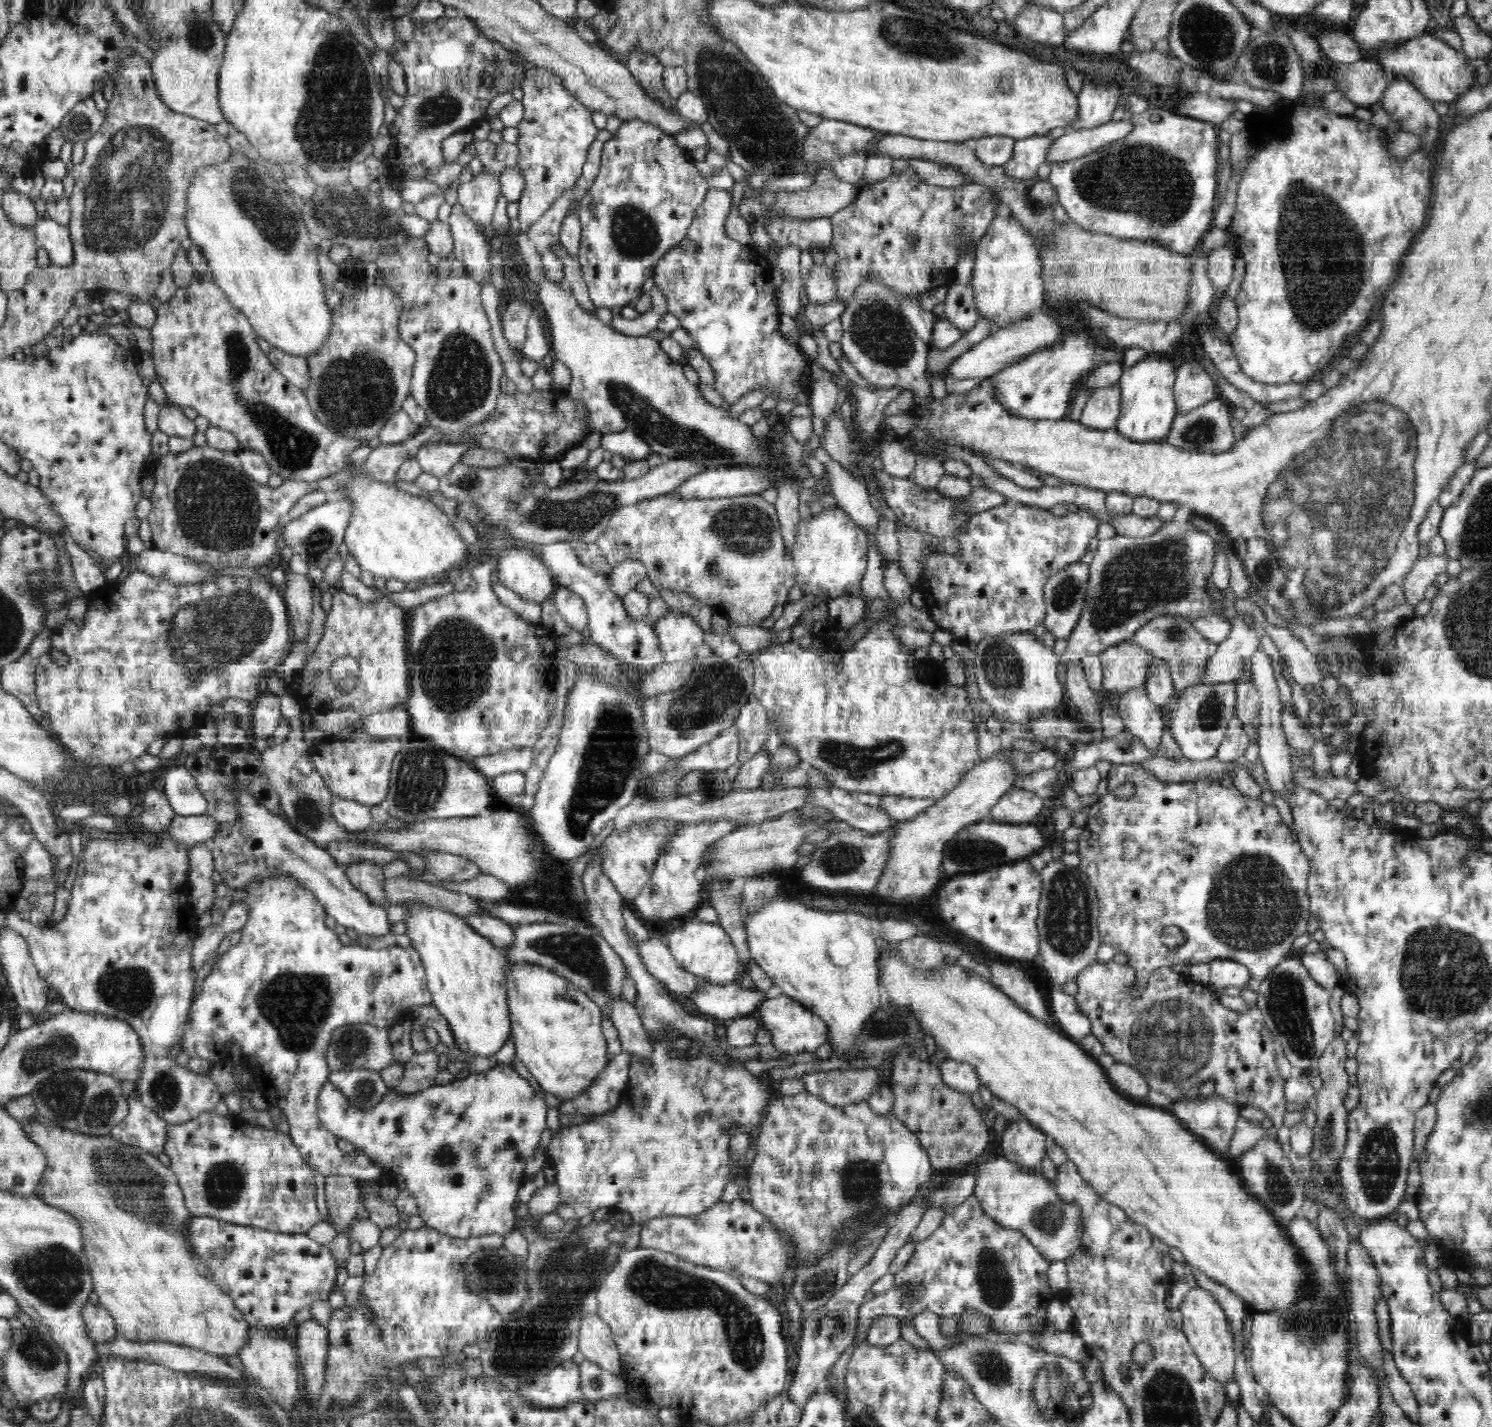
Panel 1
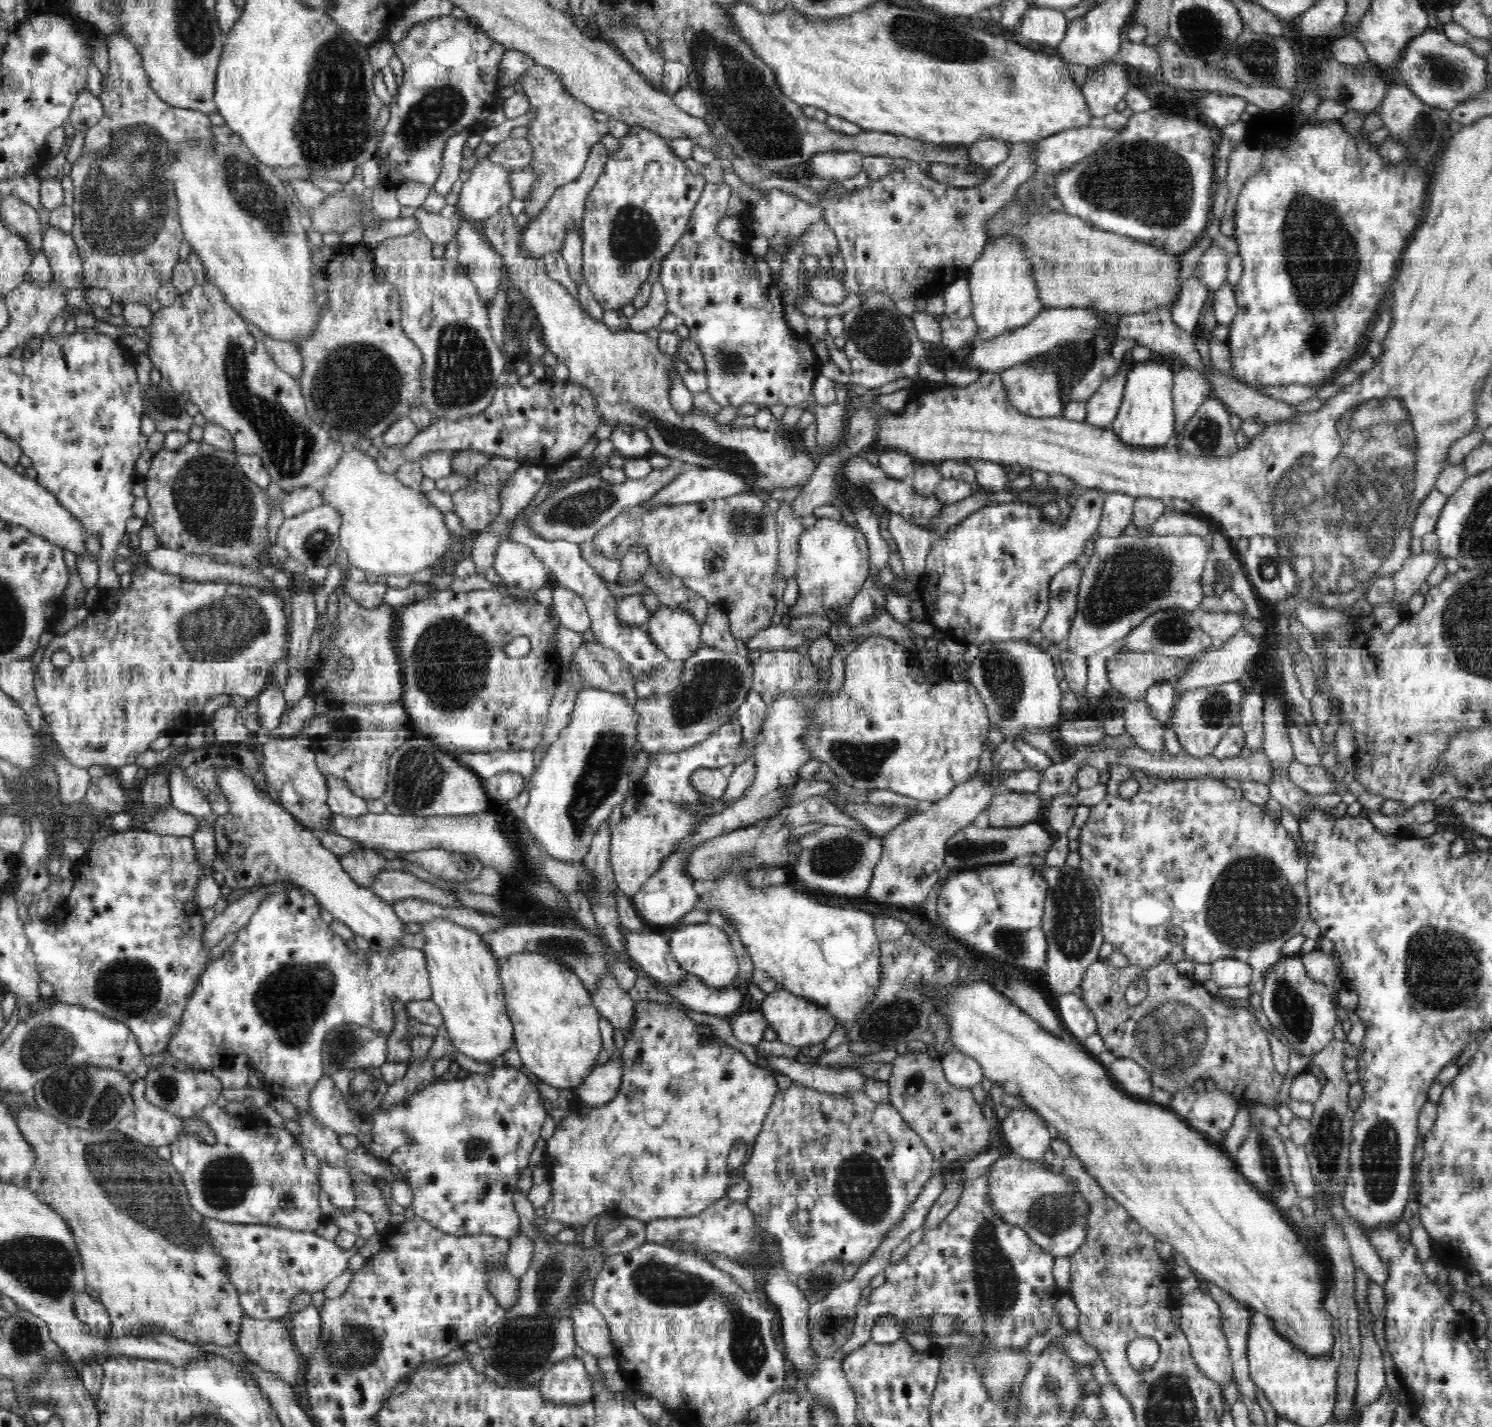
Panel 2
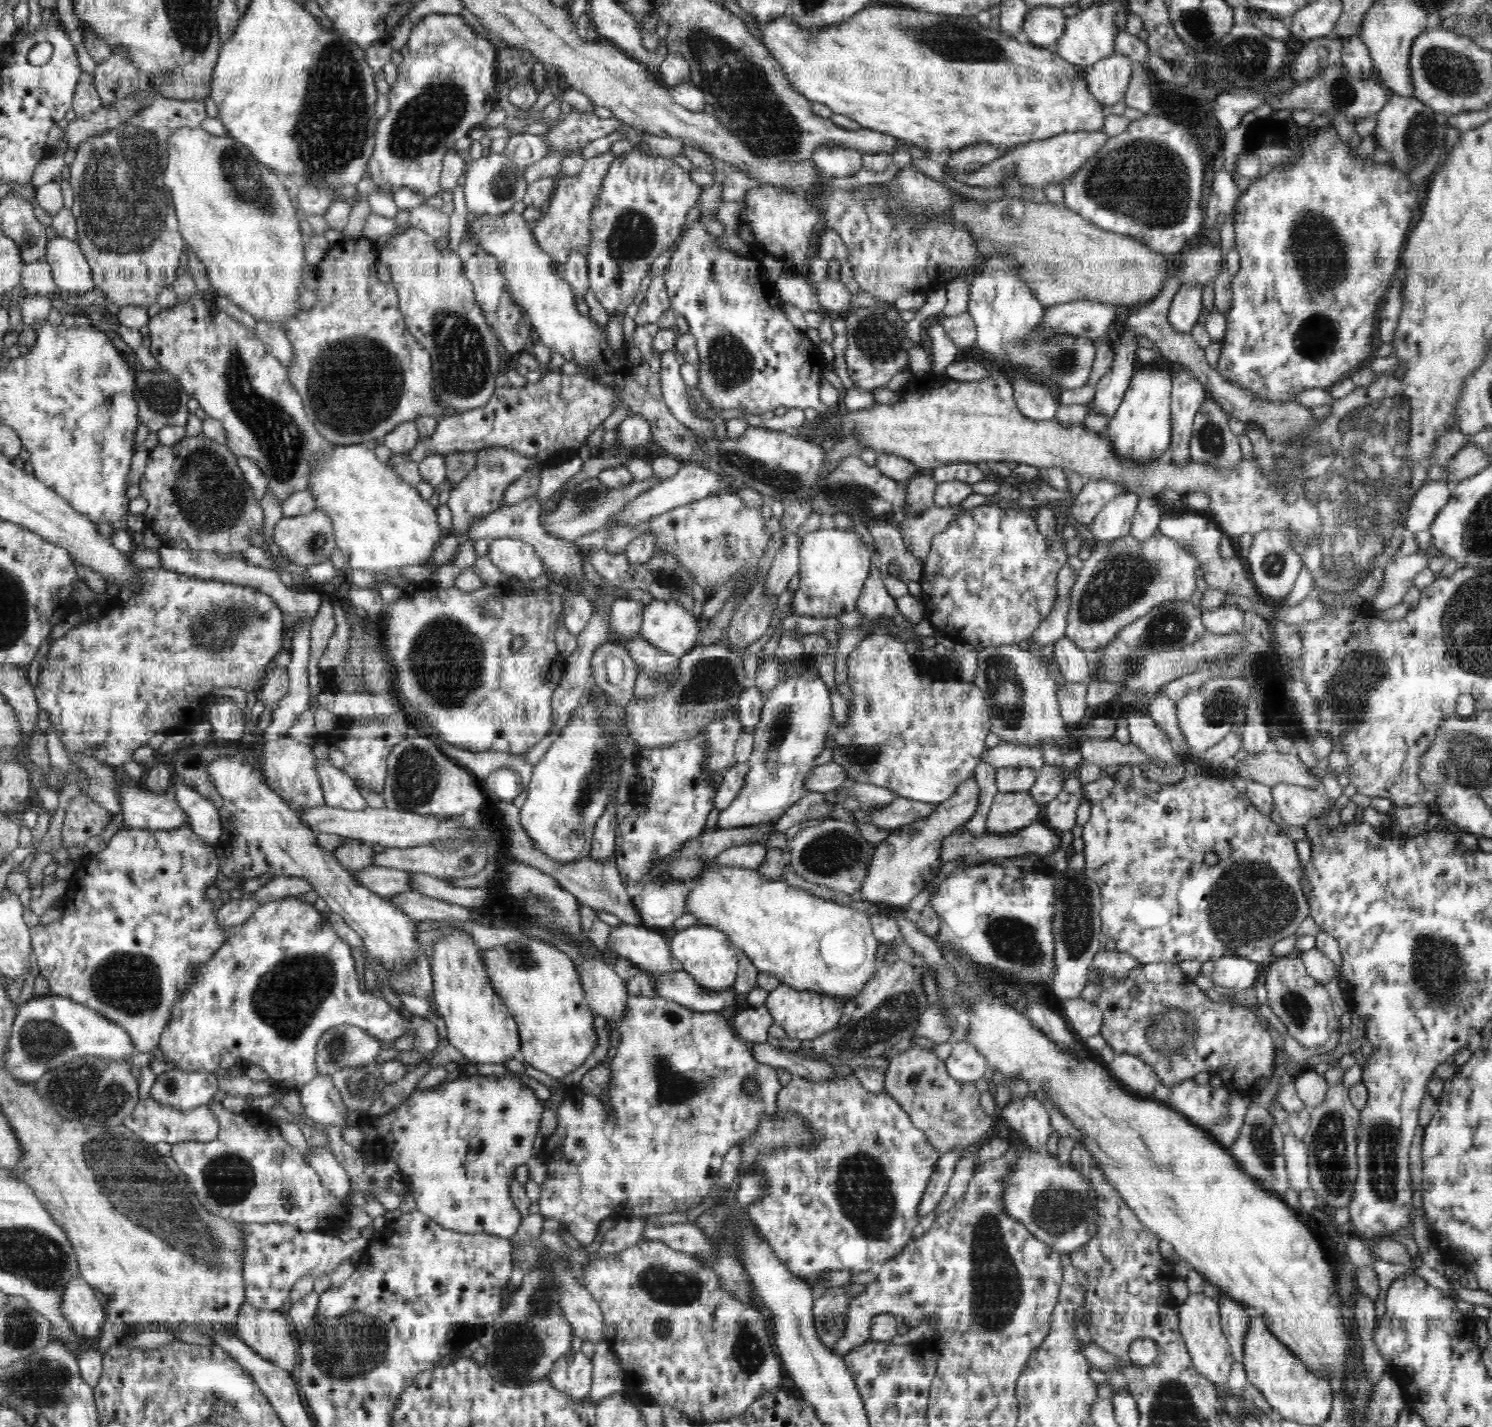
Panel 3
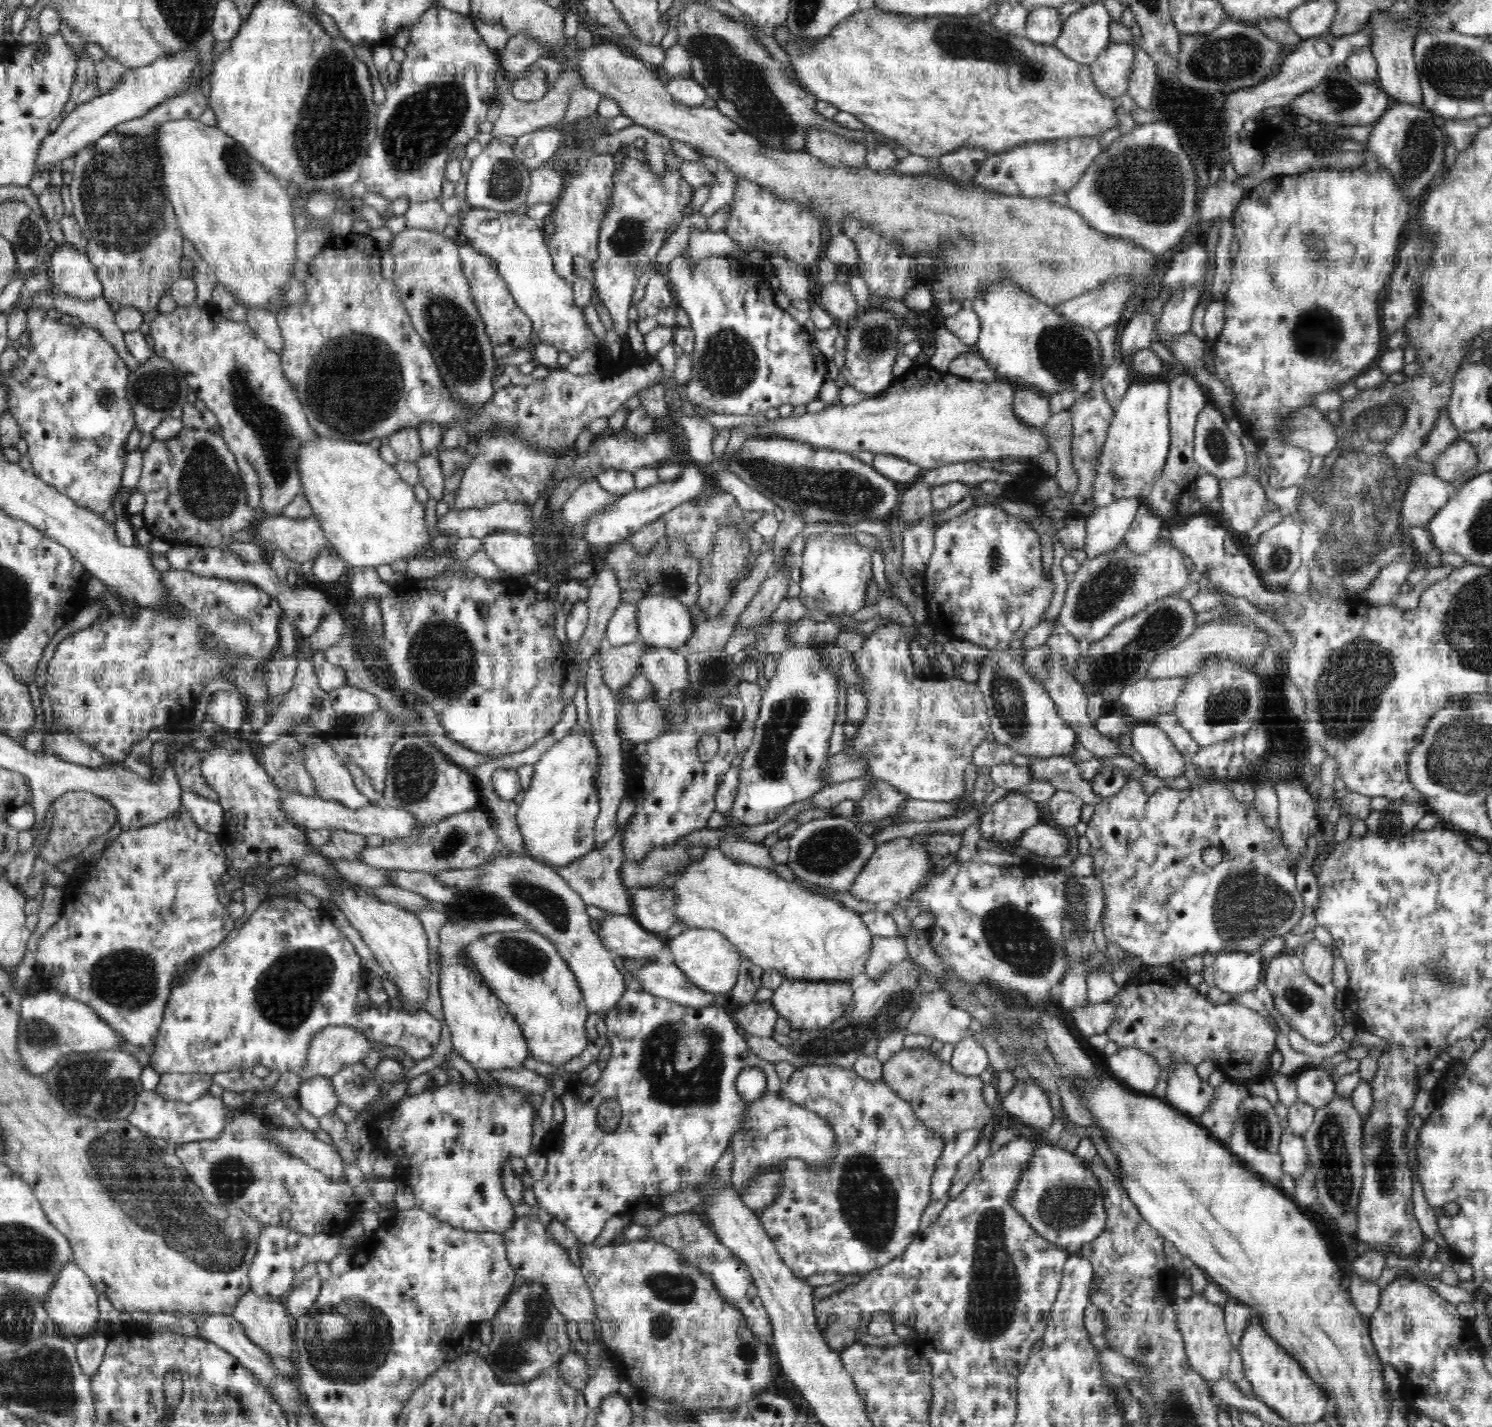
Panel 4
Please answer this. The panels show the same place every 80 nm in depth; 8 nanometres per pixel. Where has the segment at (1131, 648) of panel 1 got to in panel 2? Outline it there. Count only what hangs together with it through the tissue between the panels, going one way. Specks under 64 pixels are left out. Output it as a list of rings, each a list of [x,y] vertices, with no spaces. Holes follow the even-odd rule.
[[[1120,649],[1105,660],[1107,677],[1111,688],[1118,691],[1125,700],[1142,700],[1146,691],[1152,686],[1168,680],[1174,682],[1182,676],[1186,668],[1190,668],[1192,662],[1196,662],[1200,656],[1184,656],[1184,658],[1171,658],[1170,656],[1157,655],[1154,653],[1136,653]]]

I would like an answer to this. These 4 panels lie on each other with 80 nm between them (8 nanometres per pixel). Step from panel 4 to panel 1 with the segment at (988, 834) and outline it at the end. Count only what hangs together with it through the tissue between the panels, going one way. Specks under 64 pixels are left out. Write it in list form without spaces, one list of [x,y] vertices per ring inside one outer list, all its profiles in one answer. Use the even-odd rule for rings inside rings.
[[[1012,787],[1011,790],[1000,798],[1000,801],[991,809],[992,820],[999,823],[1035,822],[1042,812],[1044,800],[1035,793]]]

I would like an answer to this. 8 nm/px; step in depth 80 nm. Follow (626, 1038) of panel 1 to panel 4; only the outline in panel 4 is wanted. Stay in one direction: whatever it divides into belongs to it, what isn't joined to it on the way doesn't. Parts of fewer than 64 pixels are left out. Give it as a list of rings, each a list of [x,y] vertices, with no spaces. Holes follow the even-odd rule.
[[[510,854],[493,857],[490,863],[474,869],[444,870],[433,876],[444,885],[460,891],[476,891],[500,898],[510,912],[520,916],[538,934],[552,941],[574,973],[589,1013],[606,1014],[613,1010],[616,1002],[620,1002],[627,988],[620,962],[612,960],[600,937],[590,928],[587,904],[584,904],[582,897],[550,866],[535,861],[528,854]]]

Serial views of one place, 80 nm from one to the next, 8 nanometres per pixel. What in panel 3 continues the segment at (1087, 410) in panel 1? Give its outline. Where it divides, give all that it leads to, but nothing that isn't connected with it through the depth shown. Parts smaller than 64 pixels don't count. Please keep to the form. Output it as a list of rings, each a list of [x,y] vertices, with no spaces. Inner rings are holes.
[[[1126,331],[1115,345],[1112,368],[1097,383],[1096,393],[1092,400],[1093,410],[1097,414],[1103,414],[1111,419],[1122,403],[1131,378],[1139,367],[1136,356],[1138,336],[1140,335],[1134,331]]]

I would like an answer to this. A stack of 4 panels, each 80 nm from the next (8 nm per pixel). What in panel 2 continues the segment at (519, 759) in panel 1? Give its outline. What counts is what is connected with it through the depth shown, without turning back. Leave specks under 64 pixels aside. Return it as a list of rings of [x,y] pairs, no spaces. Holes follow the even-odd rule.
[[[490,751],[488,753],[465,753],[454,755],[456,760],[474,772],[482,780],[493,778],[502,772],[518,772],[526,785],[534,774],[533,751]]]

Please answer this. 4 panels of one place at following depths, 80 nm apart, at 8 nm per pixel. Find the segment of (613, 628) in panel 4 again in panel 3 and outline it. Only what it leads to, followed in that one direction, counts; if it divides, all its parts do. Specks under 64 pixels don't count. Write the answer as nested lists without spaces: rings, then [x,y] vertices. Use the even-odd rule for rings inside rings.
[[[626,597],[611,602],[608,628],[616,639],[627,639],[638,635],[642,624],[644,604]]]

